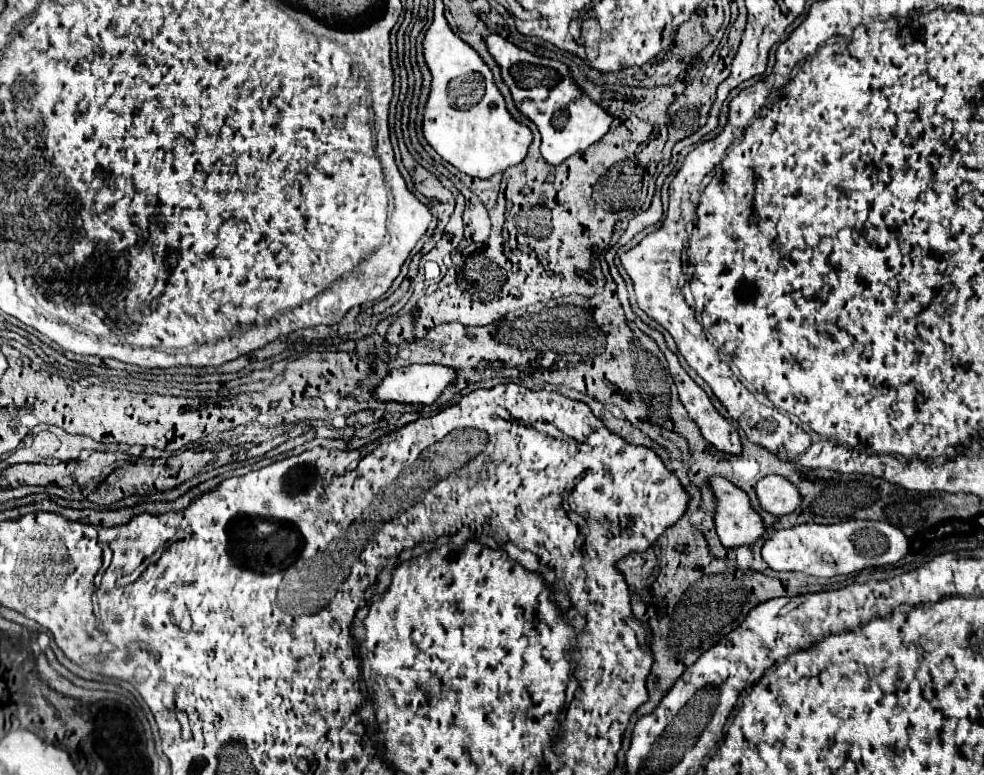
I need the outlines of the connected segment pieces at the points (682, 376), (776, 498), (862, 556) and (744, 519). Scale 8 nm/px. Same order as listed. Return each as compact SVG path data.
M660 339L660 341L656 341L658 343L658 347L660 347L660 351L664 353L664 357L668 359L668 367L670 367L670 375L672 375L672 379L674 379L674 383L676 383L676 387L678 387L678 395L680 395L680 401L684 403L684 407L686 407L686 411L688 411L688 415L698 423L698 427L700 427L700 431L702 431L702 435L704 435L704 439L708 441L708 443L712 443L718 451L724 451L724 453L732 453L732 455L740 455L742 453L742 443L740 443L740 437L738 437L738 431L736 431L736 427L728 421L728 419L724 419L716 409L714 409L714 405L712 405L712 401L710 401L710 397L706 395L706 391L702 389L702 387L698 387L694 381L692 381L692 377L682 369L682 365L680 365L680 361L678 361L678 357L668 349L668 345L666 345L666 341L664 339Z
M766 475L764 479L760 479L756 483L756 493L760 505L774 515L792 513L802 503L802 495L798 487L780 475Z
M850 519L836 525L796 525L790 529L780 529L764 543L762 557L774 571L798 571L812 577L834 577L834 575L848 575L854 571L862 571L866 567L898 563L902 557L908 555L908 551L910 551L910 541L898 527L882 521Z
M712 477L710 479L712 483L712 489L714 489L714 495L718 499L718 507L716 507L716 531L718 531L718 537L722 541L724 547L748 547L748 545L754 545L766 531L766 525L762 521L762 517L752 509L750 505L750 497L736 485L732 485L728 479L724 477Z

